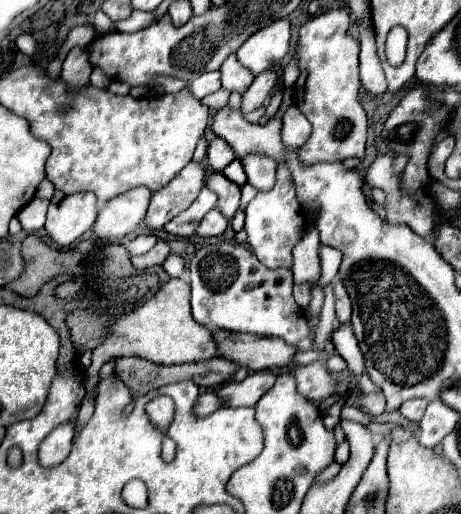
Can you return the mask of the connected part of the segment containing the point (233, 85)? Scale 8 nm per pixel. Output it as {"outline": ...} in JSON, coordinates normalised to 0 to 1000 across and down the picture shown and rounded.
{"outline":[[[501,105],[501,109],[484,121],[484,128],[479,128],[479,163],[484,163],[484,171],[497,175],[497,179],[523,179],[523,183],[527,183],[527,179],[544,167],[549,152],[553,152],[553,144],[540,140],[540,136],[514,117],[510,105]]]}

